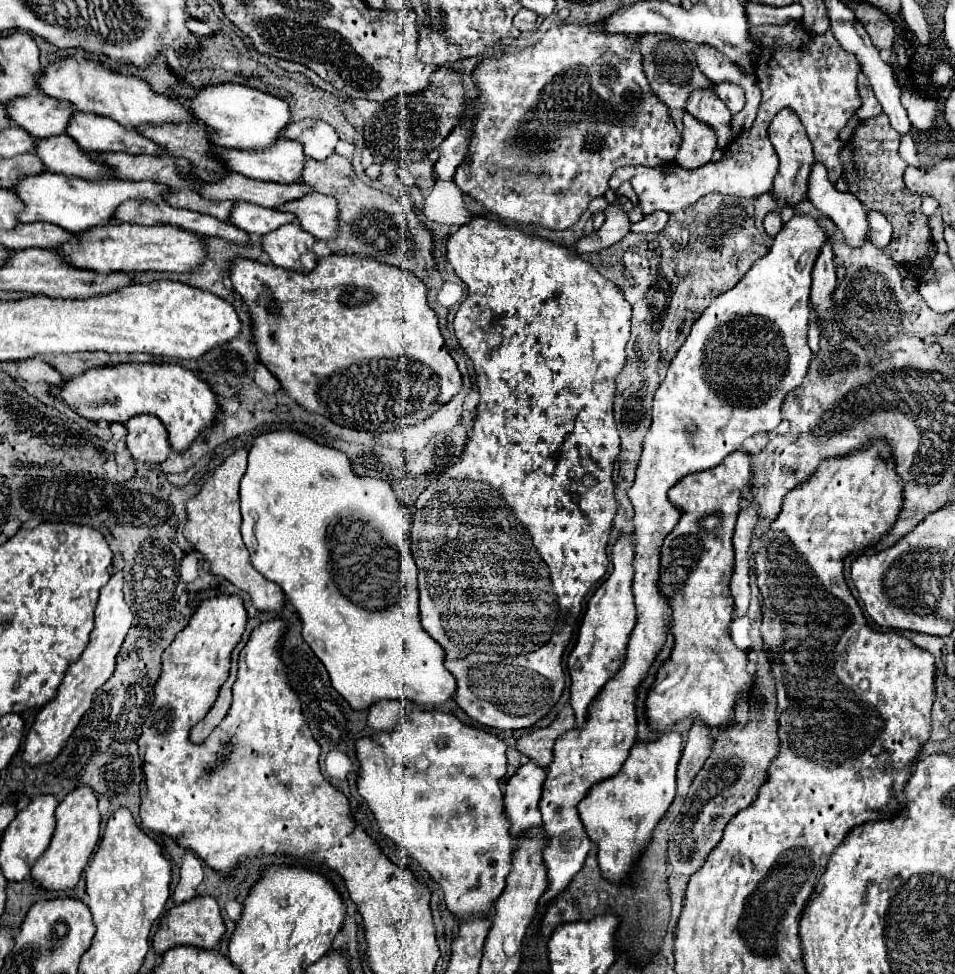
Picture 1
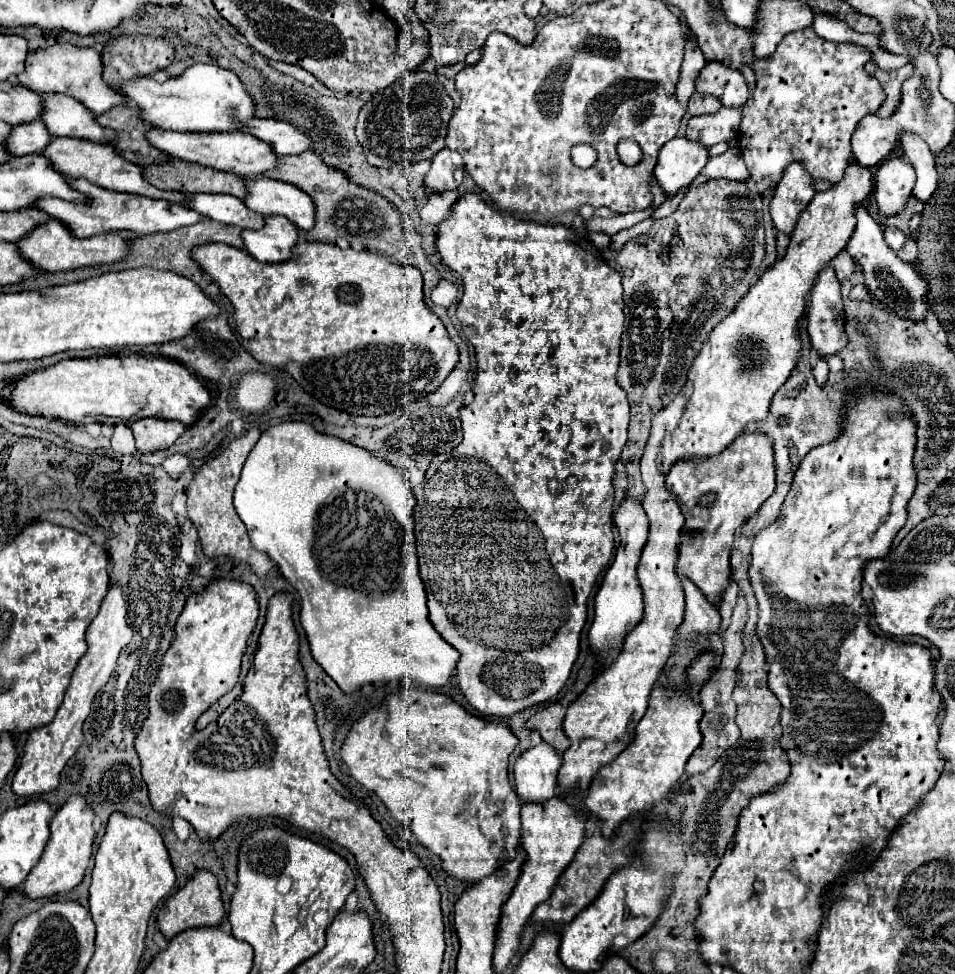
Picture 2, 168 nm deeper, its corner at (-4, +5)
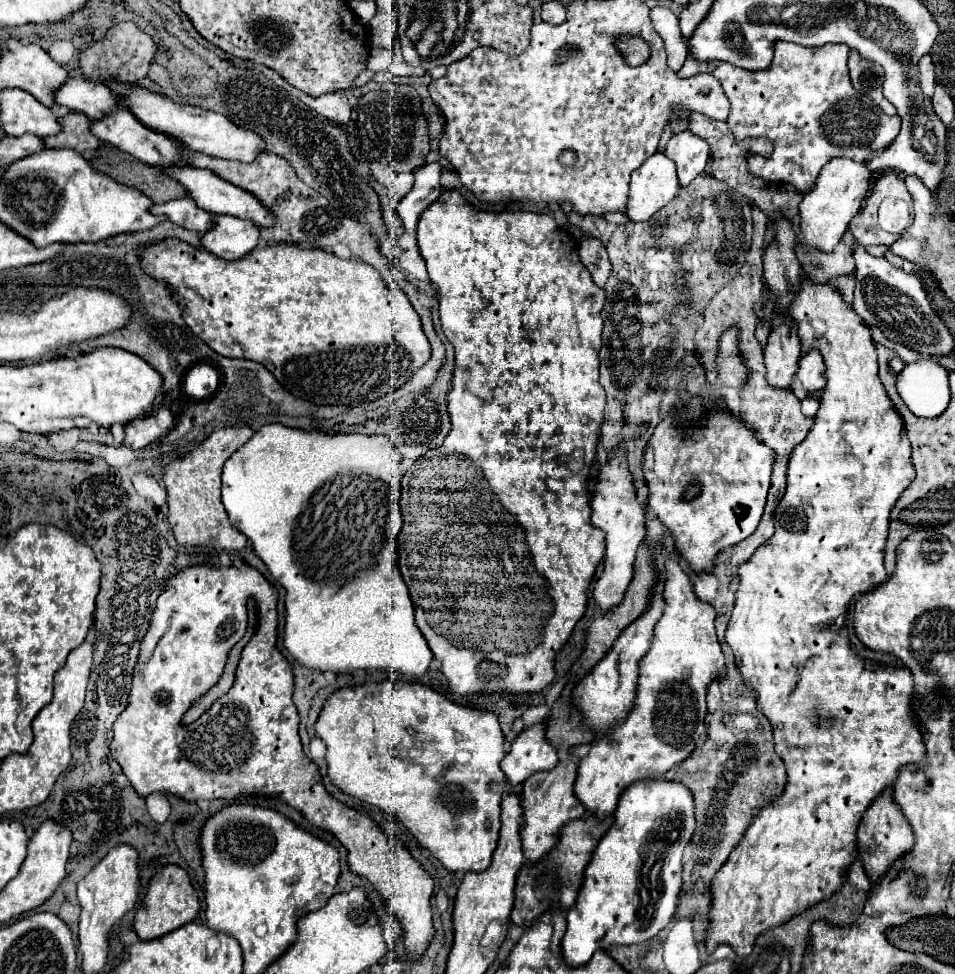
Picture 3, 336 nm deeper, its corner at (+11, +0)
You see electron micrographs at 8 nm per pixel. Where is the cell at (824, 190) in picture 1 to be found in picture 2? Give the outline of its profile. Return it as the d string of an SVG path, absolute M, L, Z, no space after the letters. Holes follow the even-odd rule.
M855 206L855 218L857 226L853 230L853 236L847 244L847 252L855 258L855 262L861 264L865 272L865 286L875 294L877 300L887 304L889 310L899 312L899 316L913 316L913 320L919 320L927 314L927 282L919 278L919 274L913 270L911 264L905 264L897 258L897 254L885 244L881 226L867 214L865 206Z

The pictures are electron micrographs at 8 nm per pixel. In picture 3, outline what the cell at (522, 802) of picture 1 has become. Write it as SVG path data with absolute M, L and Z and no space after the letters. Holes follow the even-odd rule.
M546 719L522 729L522 733L512 743L510 751L502 759L502 771L510 785L522 785L536 771L552 769L558 763L556 749L546 739Z

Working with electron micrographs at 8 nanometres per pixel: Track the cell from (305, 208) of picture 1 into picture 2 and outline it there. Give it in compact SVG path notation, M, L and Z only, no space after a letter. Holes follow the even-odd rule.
M267 176L247 178L249 196L243 202L263 216L287 216L297 228L315 228L315 202L301 188Z

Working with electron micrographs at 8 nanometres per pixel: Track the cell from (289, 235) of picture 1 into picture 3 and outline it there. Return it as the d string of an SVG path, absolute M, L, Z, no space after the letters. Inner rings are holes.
M212 215L212 227L200 235L202 249L228 261L244 257L258 245L258 241L258 227L252 225L252 221L224 215Z

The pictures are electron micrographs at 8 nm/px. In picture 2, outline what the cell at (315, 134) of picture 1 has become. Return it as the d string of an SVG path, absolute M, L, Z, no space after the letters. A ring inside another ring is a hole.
M255 118L243 130L251 132L259 140L271 142L279 156L301 154L301 152L309 150L313 144L311 136L305 134L301 128L295 128L289 122L281 122L281 120L273 120L273 118Z

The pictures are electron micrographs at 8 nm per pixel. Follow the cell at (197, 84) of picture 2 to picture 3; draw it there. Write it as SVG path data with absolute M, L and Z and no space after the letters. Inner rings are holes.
M68 79L54 91L54 103L74 113L84 113L90 119L102 117L108 109L122 107L104 83L88 79Z

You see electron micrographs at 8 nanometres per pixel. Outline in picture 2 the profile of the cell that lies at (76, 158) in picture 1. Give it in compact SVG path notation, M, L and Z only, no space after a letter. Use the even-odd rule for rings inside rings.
M43 122L35 124L19 124L15 126L15 132L11 132L11 148L13 156L27 156L27 154L39 154L51 144L53 136L49 134L47 126Z

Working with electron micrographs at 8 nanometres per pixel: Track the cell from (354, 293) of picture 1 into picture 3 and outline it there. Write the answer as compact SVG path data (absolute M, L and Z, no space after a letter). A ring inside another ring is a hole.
M164 239L164 241L154 241L154 243L146 245L140 251L140 263L142 263L144 273L148 273L156 281L164 281L174 291L174 295L178 295L178 303L184 309L184 321L188 323L190 331L196 337L200 337L206 345L210 345L222 357L250 359L250 361L256 361L256 363L264 365L270 373L274 373L274 377L278 379L278 383L284 389L288 389L292 395L296 395L300 399L306 399L306 401L312 401L316 405L358 405L362 401L374 401L374 399L390 393L392 389L404 385L414 375L414 371L420 369L430 357L430 343L428 343L428 339L422 331L420 317L414 311L414 307L410 305L408 297L402 293L402 289L398 289L394 285L388 285L376 269L372 269L370 265L364 265L362 261L340 259L334 253L326 253L326 251L320 251L320 249L300 249L296 245L286 245L286 243L282 243L282 245L264 245L264 247L258 245L254 251L250 251L242 259L226 261L226 259L220 259L220 257L204 251L204 249L192 247L184 241Z

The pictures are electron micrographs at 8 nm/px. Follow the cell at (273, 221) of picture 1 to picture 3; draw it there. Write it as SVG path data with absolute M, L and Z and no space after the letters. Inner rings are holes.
M180 197L180 199L172 199L160 205L152 205L150 211L154 215L162 215L166 219L170 219L172 223L196 231L198 235L202 235L208 227L210 227L210 217L208 213L204 213L202 209L196 209L196 205L192 205L190 197Z

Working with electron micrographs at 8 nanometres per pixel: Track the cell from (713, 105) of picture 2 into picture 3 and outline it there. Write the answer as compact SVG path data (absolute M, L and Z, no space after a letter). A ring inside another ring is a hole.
M690 113L688 117L688 123L690 123L690 131L698 137L702 137L708 145L710 145L710 165L708 165L708 173L724 183L728 183L734 191L738 191L740 195L744 195L746 199L750 199L758 209L762 209L768 219L794 219L800 215L800 203L802 203L802 193L796 191L792 185L788 183L768 183L764 181L762 177L756 177L748 171L748 163L746 159L750 155L760 154L766 155L772 152L773 144L765 137L760 139L744 139L742 143L736 143L736 137L734 133L730 131L730 127L724 123L724 121L716 121L716 119L710 119L710 117L704 117L704 115L698 115L698 113Z

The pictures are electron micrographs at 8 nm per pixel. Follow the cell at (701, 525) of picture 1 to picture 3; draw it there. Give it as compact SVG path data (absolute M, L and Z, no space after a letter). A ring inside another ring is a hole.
M710 405L710 411L696 427L698 429L682 435L674 417L662 419L644 451L644 477L650 491L648 509L652 509L672 533L682 559L686 559L696 573L702 573L712 571L712 561L722 549L744 541L758 527L770 489L774 453L756 439L754 431L742 419L730 411L720 411L716 405Z

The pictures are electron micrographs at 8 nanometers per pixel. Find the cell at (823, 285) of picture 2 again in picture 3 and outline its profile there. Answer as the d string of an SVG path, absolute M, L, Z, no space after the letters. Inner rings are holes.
M810 351L800 359L800 369L798 369L798 379L802 387L806 389L808 395L820 393L826 387L826 377L824 377L824 363L822 357L816 351Z

